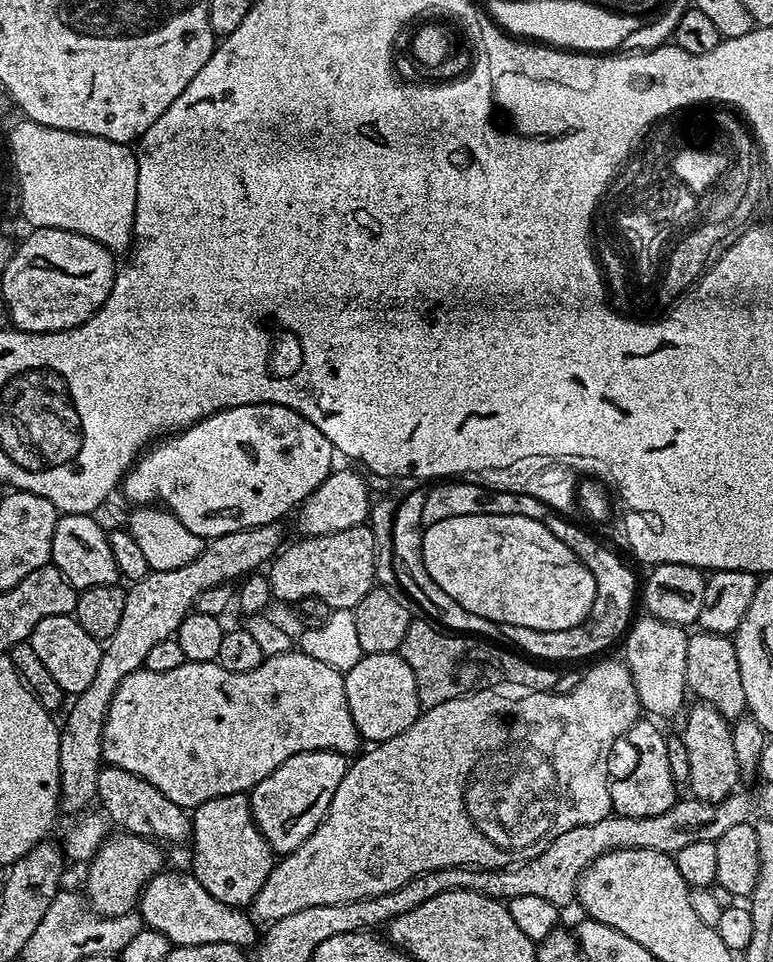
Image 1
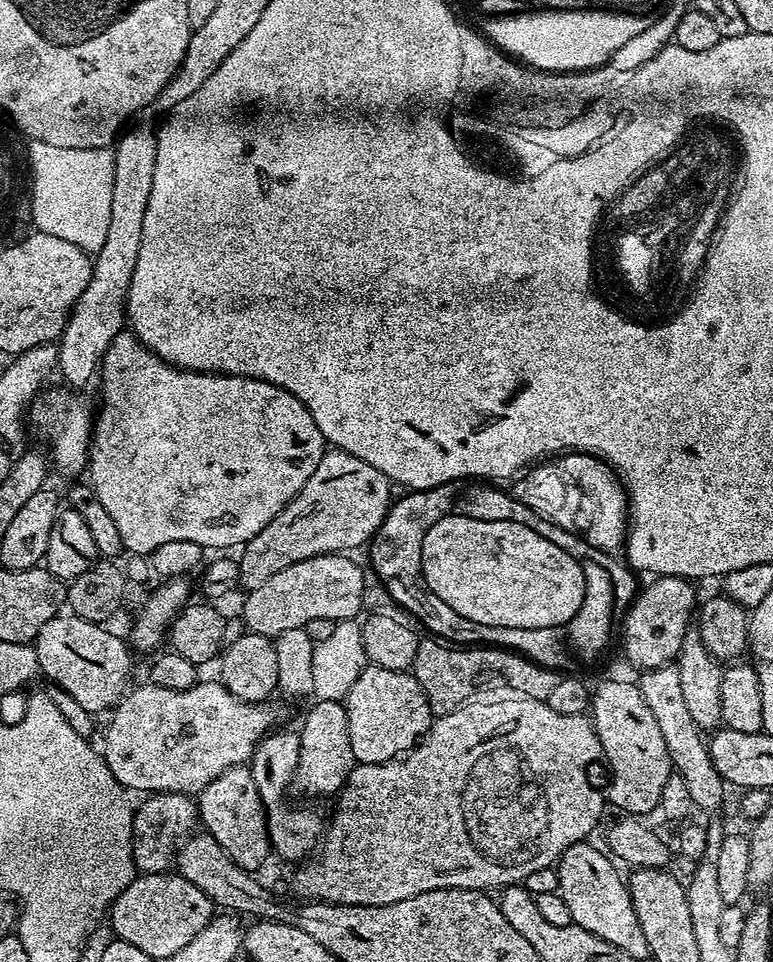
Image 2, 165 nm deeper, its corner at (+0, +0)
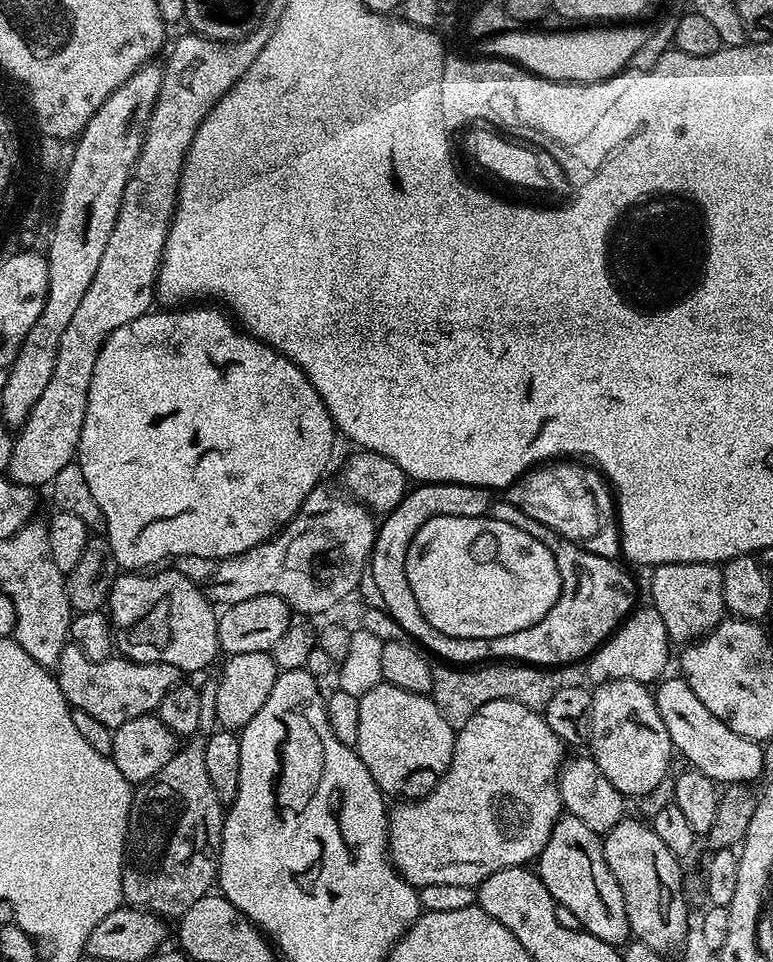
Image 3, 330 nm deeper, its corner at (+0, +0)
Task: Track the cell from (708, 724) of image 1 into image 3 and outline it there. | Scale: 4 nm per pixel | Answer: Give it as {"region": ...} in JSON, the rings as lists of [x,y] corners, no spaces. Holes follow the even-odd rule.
{"region":[[[670,562],[657,564],[652,572],[651,607],[656,608],[665,622],[668,636],[672,642],[687,646],[707,632],[716,629],[725,619],[726,609],[722,598],[722,574],[720,564],[706,562]]]}

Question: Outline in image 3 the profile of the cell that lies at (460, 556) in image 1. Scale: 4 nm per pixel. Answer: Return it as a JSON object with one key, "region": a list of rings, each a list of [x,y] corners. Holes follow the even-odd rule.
{"region":[[[485,514],[480,517],[431,517],[418,534],[414,534],[414,542],[410,542],[410,550],[406,554],[406,579],[410,582],[410,587],[414,592],[418,609],[422,610],[426,621],[434,626],[435,630],[440,630],[442,634],[453,638],[470,638],[471,640],[481,640],[482,638],[498,638],[499,635],[514,634],[518,630],[534,626],[549,614],[550,608],[559,600],[562,578],[559,577],[558,564],[554,554],[538,538],[532,537],[517,526],[512,526],[507,522],[493,520],[490,515]]]}

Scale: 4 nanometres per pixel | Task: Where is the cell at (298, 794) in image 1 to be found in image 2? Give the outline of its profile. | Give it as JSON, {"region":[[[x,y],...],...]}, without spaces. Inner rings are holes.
{"region":[[[316,700],[313,708],[309,710],[304,725],[298,728],[300,734],[300,757],[294,777],[294,788],[297,788],[304,796],[328,796],[339,793],[344,787],[346,778],[352,773],[357,762],[354,758],[354,750],[350,750],[350,726],[346,718],[346,710],[339,700]]]}

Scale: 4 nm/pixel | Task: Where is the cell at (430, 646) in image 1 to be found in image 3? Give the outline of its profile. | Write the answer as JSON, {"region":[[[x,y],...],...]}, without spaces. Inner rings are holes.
{"region":[[[485,662],[479,666],[436,666],[432,669],[430,695],[432,701],[438,706],[442,718],[446,718],[446,722],[450,722],[453,726],[459,726],[465,724],[479,708],[486,706],[486,702],[495,700],[513,700],[527,708],[542,710],[546,702],[550,702],[550,698],[554,698],[554,694],[562,686],[562,679],[560,680],[558,672],[551,667],[535,667],[517,662]]]}

